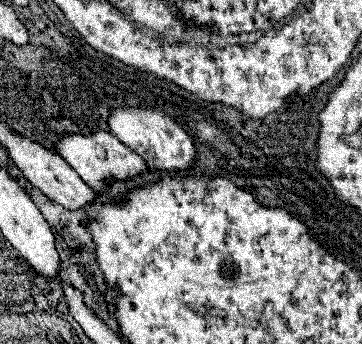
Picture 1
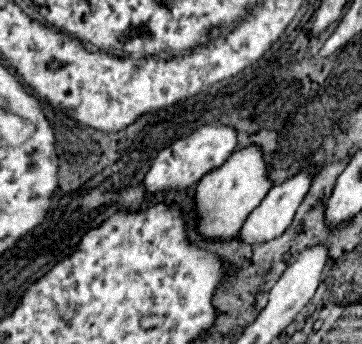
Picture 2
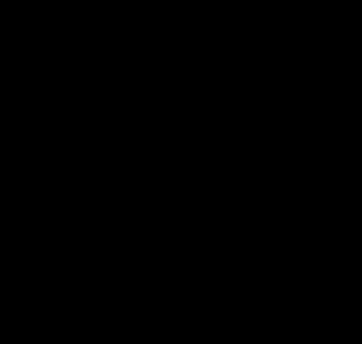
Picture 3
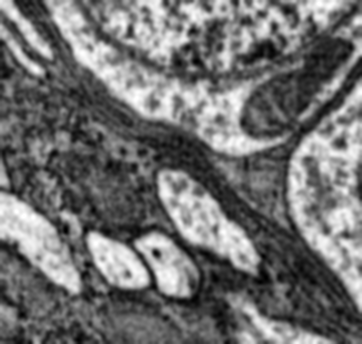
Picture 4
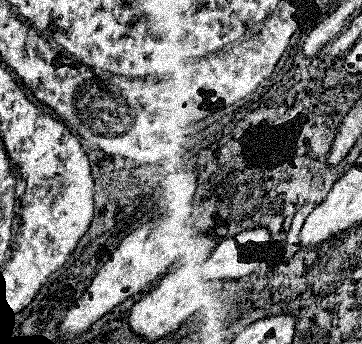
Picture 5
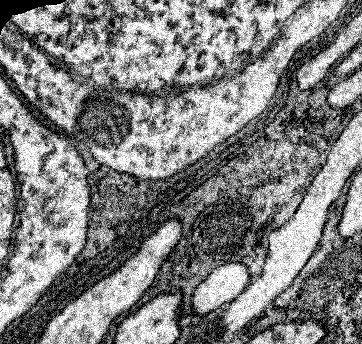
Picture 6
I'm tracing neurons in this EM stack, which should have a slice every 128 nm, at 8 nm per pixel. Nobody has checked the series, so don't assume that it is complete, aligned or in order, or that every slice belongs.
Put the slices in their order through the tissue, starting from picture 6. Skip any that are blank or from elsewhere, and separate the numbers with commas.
6, 5, 4, 2, 1

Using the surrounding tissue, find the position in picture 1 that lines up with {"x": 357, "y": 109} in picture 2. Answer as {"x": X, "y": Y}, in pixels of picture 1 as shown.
{"x": 1, "y": 117}

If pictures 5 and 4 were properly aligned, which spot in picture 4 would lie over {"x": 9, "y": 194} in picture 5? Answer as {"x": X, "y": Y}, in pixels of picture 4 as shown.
{"x": 361, "y": 198}

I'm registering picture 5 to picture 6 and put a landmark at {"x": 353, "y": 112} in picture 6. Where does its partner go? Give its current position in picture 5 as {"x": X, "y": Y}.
{"x": 357, "y": 89}

